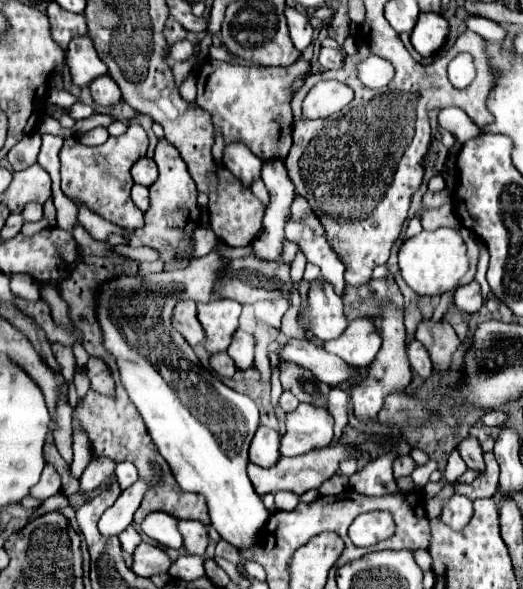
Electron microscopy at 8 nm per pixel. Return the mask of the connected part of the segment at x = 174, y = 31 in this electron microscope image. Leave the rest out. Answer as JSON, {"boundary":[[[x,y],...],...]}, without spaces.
{"boundary":[[[170,17],[170,19],[168,19],[168,23],[166,23],[166,31],[164,31],[164,35],[166,35],[168,45],[172,45],[174,41],[184,39],[184,37],[186,37],[186,31],[184,31],[184,27],[176,25],[176,21]]]}

